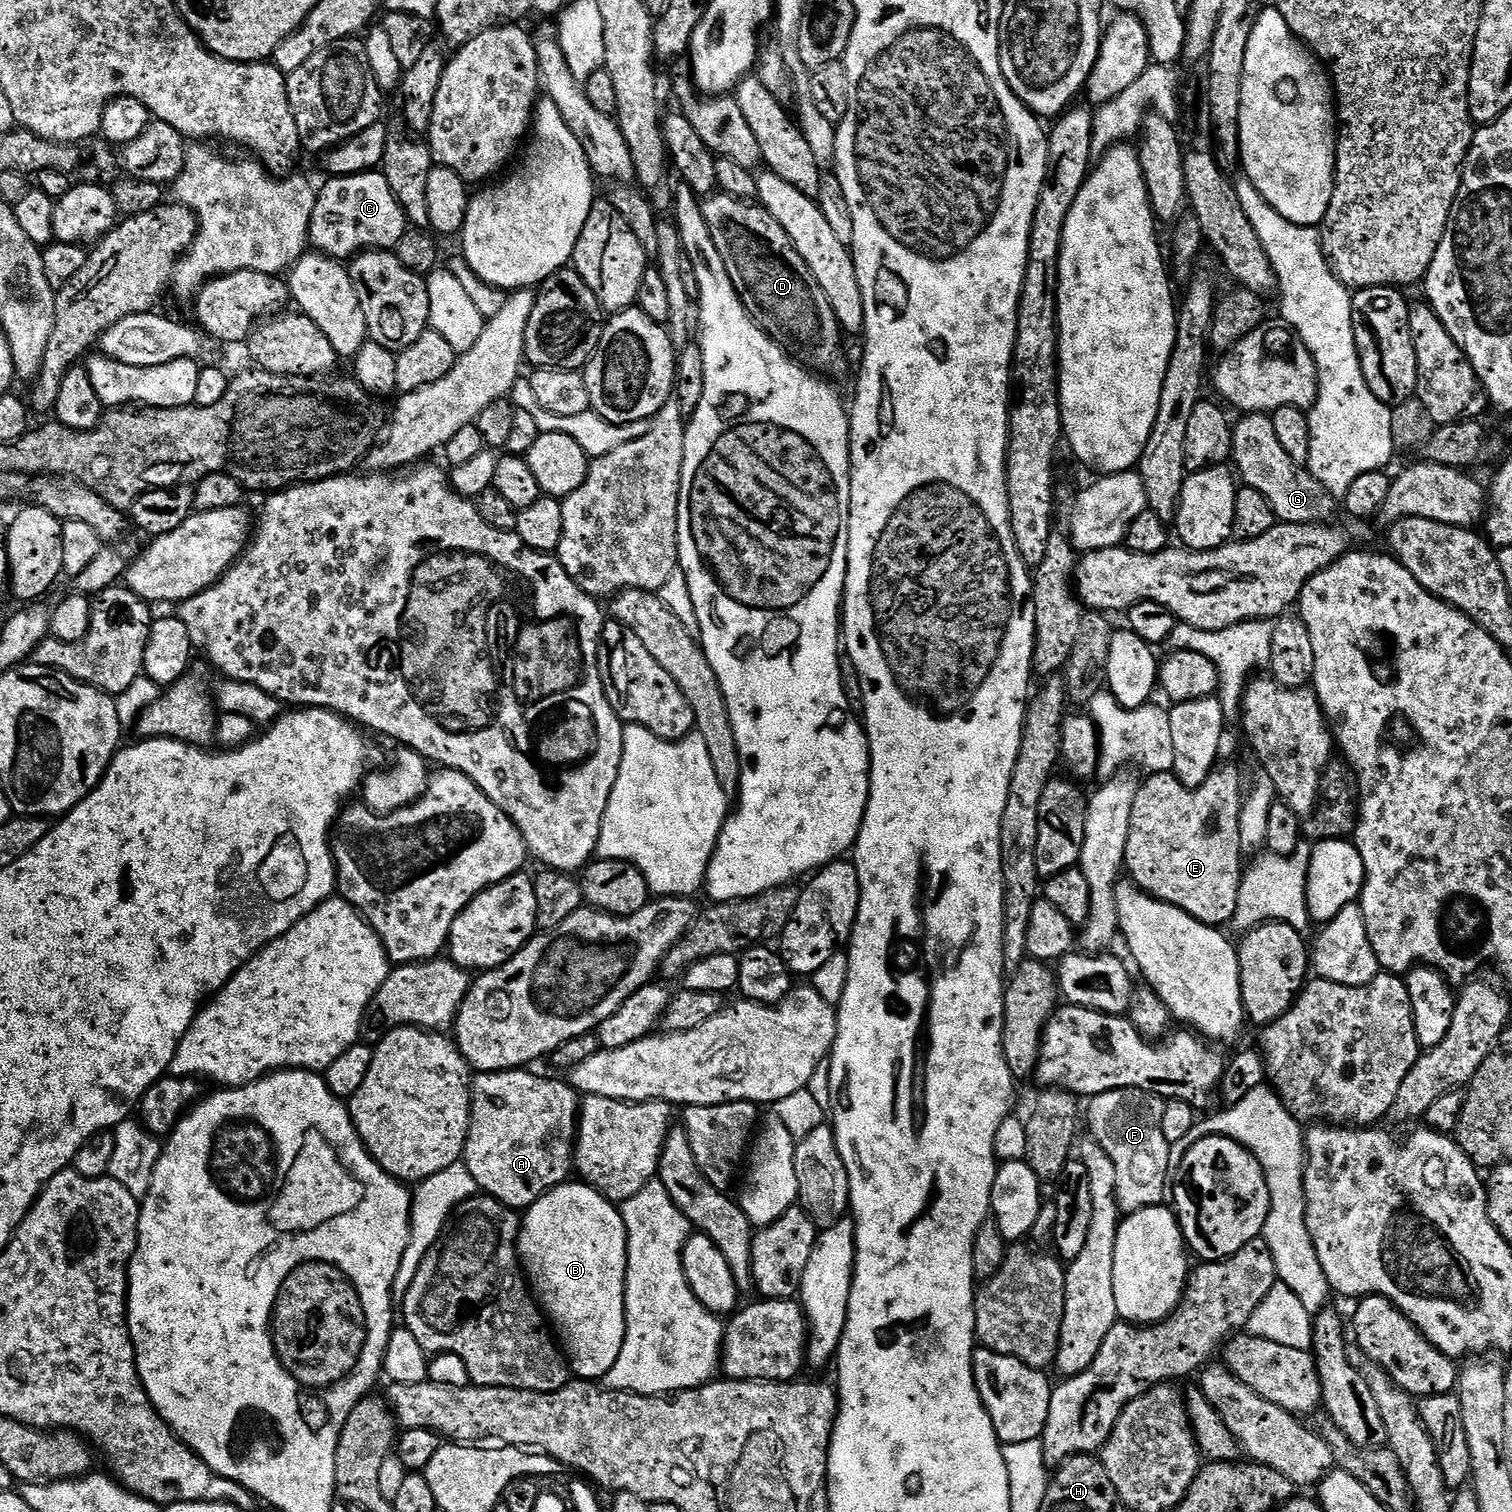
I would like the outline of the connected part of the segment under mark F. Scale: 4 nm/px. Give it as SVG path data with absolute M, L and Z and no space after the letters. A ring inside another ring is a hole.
M1119 1088L1093 1097L1086 1106L1086 1126L1091 1139L1096 1140L1114 1162L1116 1200L1121 1213L1163 1205L1170 1172L1169 1146L1162 1133L1163 1097L1137 1088Z

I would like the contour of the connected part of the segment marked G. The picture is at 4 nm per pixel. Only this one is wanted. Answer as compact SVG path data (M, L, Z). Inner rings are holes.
M1248 414L1244 420L1235 421L1232 429L1231 459L1236 460L1235 471L1240 471L1239 479L1247 487L1262 494L1272 507L1275 519L1282 524L1318 524L1329 519L1328 516L1338 508L1322 481L1316 479L1307 467L1292 460L1274 432L1274 422L1268 414Z

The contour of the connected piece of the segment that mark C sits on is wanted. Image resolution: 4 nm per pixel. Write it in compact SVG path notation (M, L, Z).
M365 171L328 181L324 189L319 189L314 214L310 218L308 239L311 247L341 262L369 250L395 249L410 225L383 171Z

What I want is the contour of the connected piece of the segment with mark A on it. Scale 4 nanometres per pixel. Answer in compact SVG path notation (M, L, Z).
M509 1070L507 1072L480 1072L472 1082L472 1117L468 1123L468 1137L464 1143L462 1162L470 1170L477 1189L481 1193L501 1200L507 1208L513 1210L527 1210L538 1198L542 1198L552 1188L558 1187L569 1179L574 1172L574 1157L576 1155L576 1129L580 1119L581 1097L571 1083L560 1080L547 1080L544 1076L535 1076L532 1070Z

